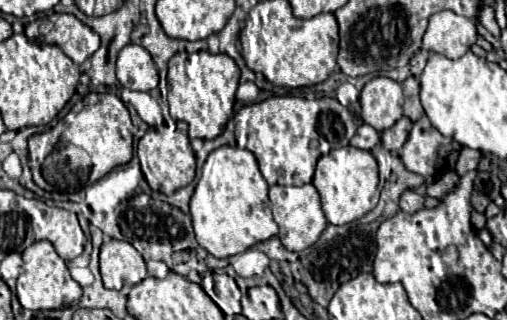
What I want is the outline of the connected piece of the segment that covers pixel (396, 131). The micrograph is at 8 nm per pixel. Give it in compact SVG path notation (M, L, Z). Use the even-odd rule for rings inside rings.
M400 118L392 128L382 132L382 146L386 150L400 150L408 140L410 128L412 128L412 122L408 118Z

